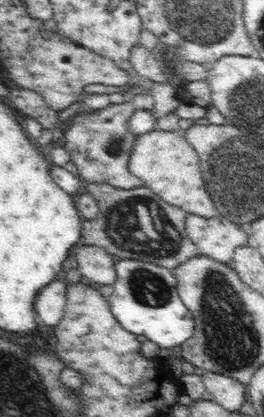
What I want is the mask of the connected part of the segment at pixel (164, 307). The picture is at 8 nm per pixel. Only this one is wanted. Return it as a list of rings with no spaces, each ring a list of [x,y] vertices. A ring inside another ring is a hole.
[[[117,259],[115,284],[108,298],[111,313],[127,332],[155,342],[161,349],[173,349],[183,345],[194,333],[195,321],[185,307],[179,293],[172,268],[140,259]]]

